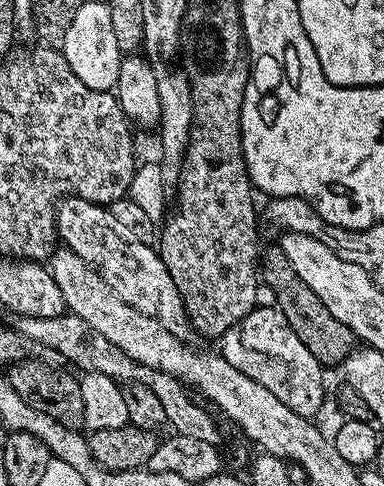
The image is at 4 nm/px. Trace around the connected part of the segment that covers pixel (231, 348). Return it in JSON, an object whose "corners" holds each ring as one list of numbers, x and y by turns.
{"corners":[[262,304,257,309,248,312,241,322,236,323,221,337,220,353,222,357,230,354,230,358,234,358,234,354,238,354,238,350,246,350,246,342,254,342,254,350,250,350,250,354,254,354,254,358,258,358,258,350,262,350,262,358,266,358,266,354,270,354,270,358,274,358,274,354,282,354,282,370,286,370,286,362,290,362,290,370,298,370,298,378,294,378,294,382,298,382,298,390,306,390,306,398,310,398,310,402,314,402,314,398,318,398,318,394,326,398,328,386,322,383,322,373,324,373,322,363,316,360,316,356,312,356,312,352,308,352,308,348,304,348,300,336,296,336,296,332,292,332,284,312,280,312,277,305,269,305]]}

